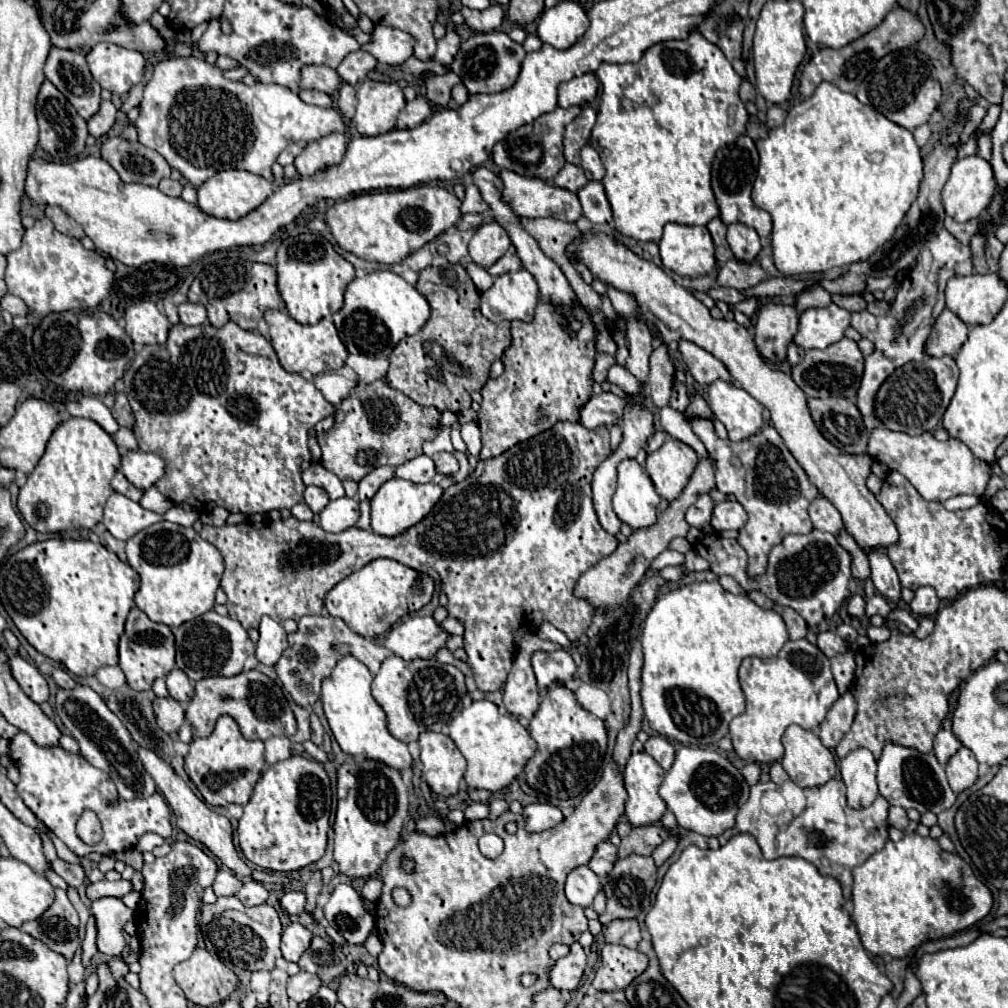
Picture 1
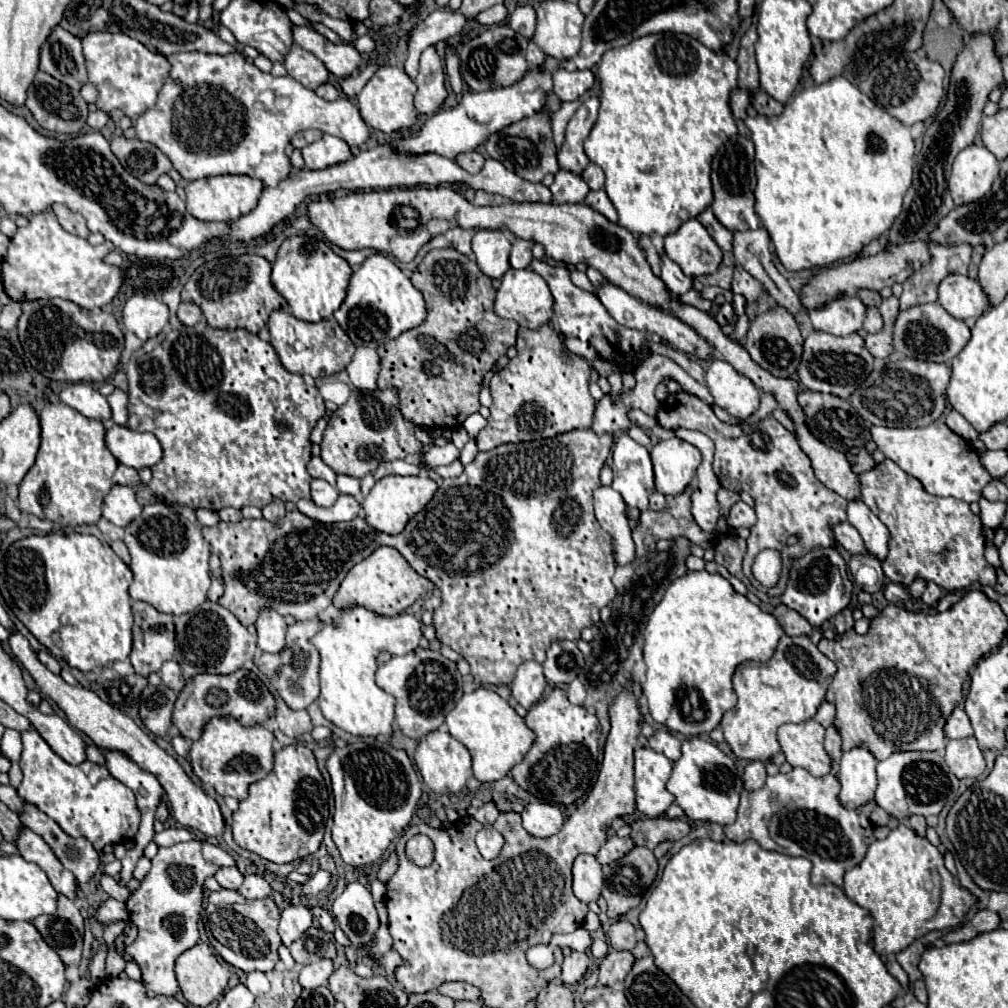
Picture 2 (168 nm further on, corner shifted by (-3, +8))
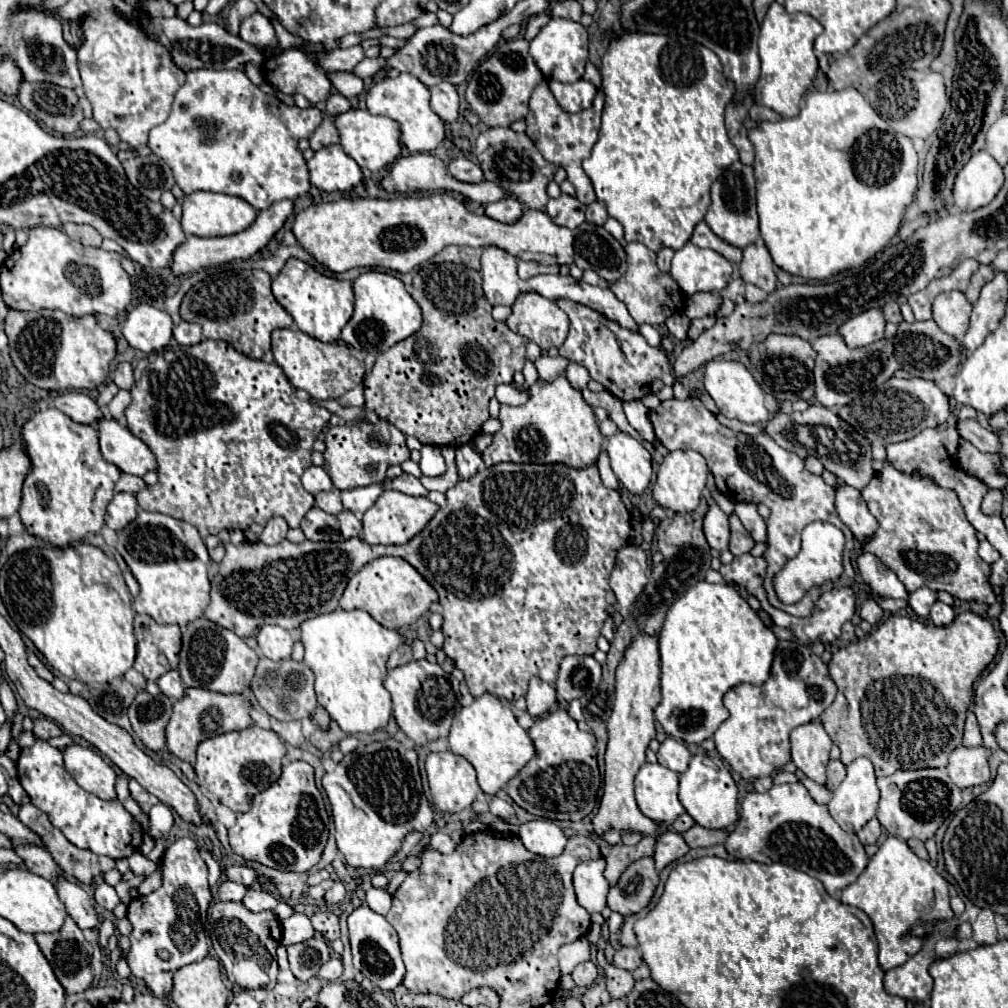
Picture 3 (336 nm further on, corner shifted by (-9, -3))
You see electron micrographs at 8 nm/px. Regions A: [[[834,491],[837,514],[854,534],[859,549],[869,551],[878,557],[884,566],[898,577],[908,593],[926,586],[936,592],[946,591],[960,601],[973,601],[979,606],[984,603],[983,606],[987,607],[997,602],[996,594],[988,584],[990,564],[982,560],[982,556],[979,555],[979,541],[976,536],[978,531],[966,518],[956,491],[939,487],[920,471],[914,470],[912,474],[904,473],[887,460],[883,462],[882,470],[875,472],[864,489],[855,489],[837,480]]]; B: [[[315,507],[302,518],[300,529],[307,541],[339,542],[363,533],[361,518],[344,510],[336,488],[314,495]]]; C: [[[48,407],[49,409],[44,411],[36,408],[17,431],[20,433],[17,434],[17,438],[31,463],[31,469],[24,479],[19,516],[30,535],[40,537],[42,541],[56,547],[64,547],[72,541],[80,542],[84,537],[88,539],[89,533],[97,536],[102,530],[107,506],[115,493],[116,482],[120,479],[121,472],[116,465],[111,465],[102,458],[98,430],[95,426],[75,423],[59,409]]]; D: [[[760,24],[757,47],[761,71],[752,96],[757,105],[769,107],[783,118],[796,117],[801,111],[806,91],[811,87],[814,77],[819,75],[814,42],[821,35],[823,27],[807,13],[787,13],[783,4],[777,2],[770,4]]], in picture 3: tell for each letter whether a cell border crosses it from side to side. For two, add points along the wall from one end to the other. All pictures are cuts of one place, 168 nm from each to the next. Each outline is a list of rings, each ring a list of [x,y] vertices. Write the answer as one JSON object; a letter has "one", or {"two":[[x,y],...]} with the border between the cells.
{"A":{"two":[[861,490],[861,498],[877,526],[873,534],[859,545]]},"B":{"two":[[315,507],[319,506],[331,514],[337,514],[343,510]]},"C":"one","D":"one"}

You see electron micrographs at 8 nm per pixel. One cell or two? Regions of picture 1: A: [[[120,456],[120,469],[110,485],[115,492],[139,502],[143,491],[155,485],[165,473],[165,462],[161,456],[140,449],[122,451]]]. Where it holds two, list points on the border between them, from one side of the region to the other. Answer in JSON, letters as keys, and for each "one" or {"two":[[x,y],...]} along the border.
{"A":{"two":[[119,469],[130,481],[142,491]]}}

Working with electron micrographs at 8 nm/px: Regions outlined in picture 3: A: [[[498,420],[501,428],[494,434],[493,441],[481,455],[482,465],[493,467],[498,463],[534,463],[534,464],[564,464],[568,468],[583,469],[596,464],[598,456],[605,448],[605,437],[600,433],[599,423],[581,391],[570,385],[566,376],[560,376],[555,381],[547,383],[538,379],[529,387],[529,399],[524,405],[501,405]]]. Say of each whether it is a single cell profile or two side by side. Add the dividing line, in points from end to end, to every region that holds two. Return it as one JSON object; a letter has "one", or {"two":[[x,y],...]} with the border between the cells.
{"A":"one"}

